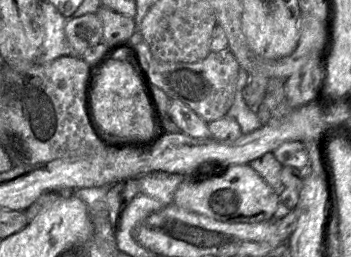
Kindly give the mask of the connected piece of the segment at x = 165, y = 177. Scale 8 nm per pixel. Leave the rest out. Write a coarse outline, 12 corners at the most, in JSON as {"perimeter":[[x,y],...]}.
{"perimeter":[[166,172],[139,178],[140,193],[165,206],[190,176]]}

